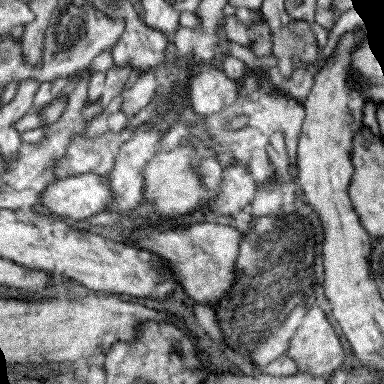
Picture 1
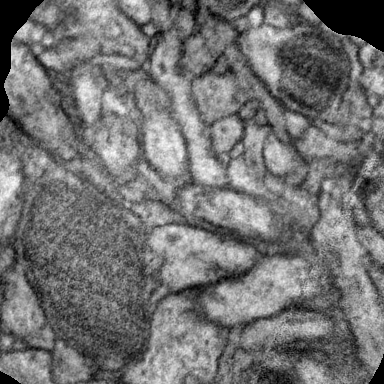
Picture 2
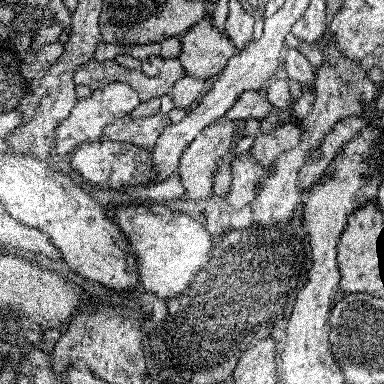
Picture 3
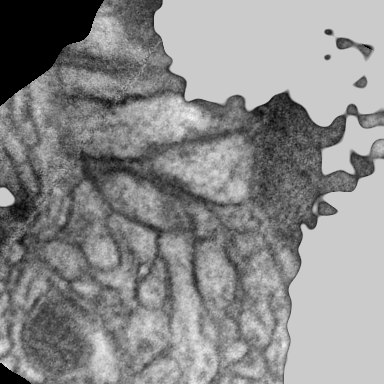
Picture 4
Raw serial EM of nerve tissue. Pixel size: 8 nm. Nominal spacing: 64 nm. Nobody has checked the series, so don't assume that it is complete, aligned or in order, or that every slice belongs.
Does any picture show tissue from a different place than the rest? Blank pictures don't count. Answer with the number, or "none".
none

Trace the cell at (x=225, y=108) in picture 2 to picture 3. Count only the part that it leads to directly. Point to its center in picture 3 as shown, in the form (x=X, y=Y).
(x=206, y=55)

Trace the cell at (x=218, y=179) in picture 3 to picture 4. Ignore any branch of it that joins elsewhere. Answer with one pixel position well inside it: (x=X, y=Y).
(x=247, y=244)

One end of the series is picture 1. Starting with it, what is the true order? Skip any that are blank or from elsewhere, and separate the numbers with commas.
1, 3, 4, 2

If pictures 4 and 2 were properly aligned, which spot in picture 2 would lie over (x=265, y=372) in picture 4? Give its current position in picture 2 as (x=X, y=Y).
(x=104, y=64)

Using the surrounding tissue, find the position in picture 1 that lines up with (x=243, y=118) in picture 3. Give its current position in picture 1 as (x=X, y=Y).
(x=219, y=116)

